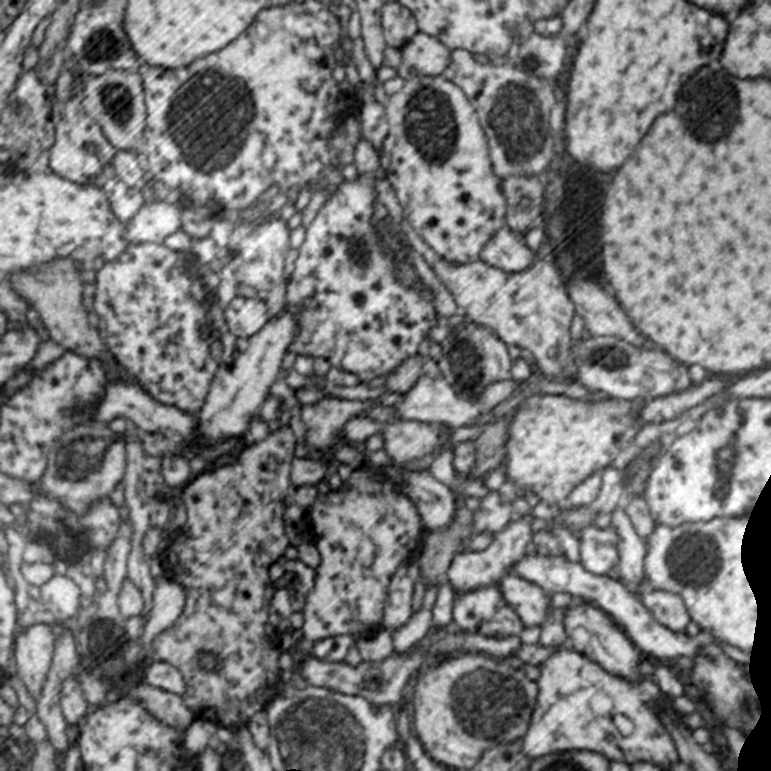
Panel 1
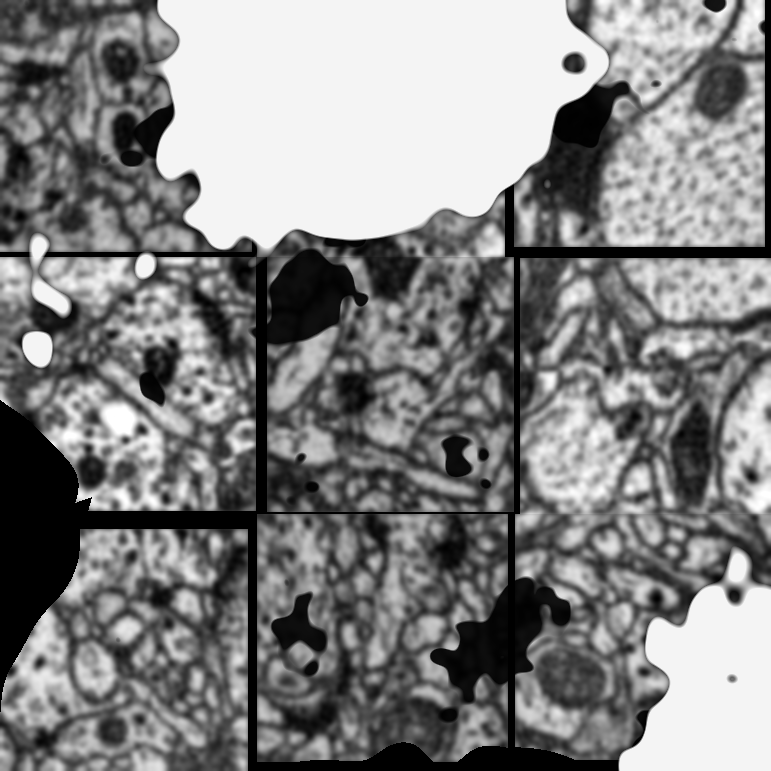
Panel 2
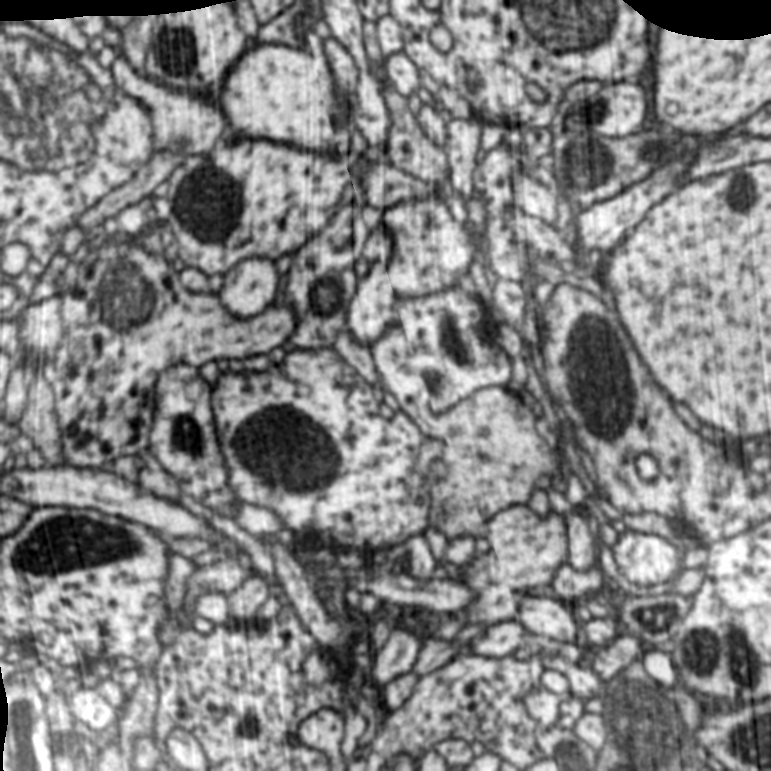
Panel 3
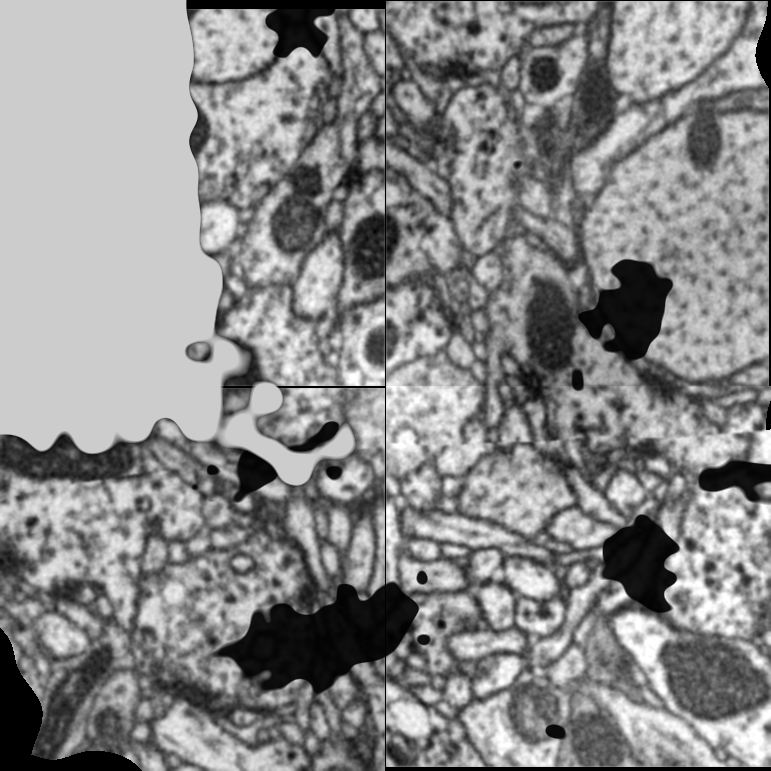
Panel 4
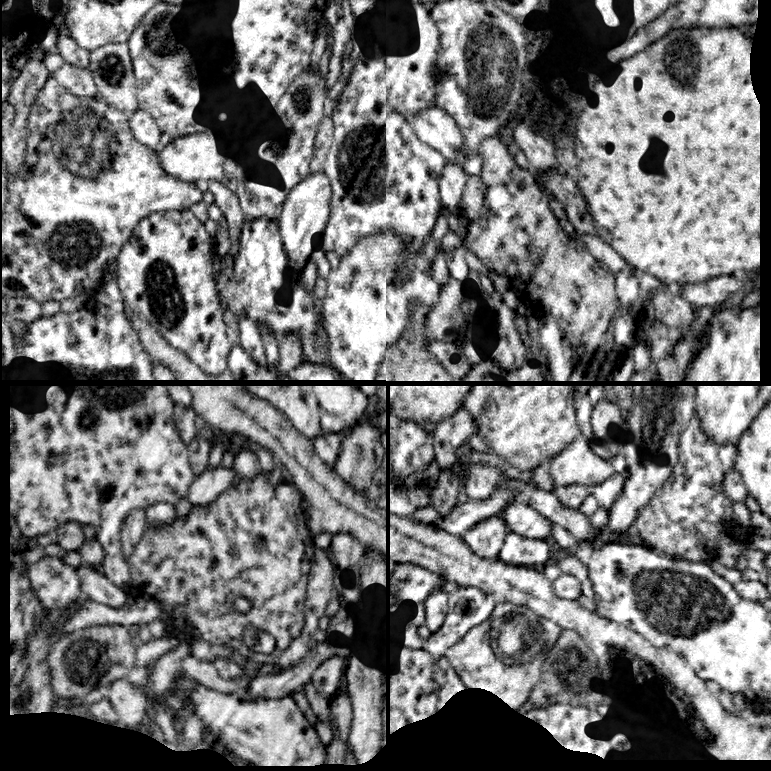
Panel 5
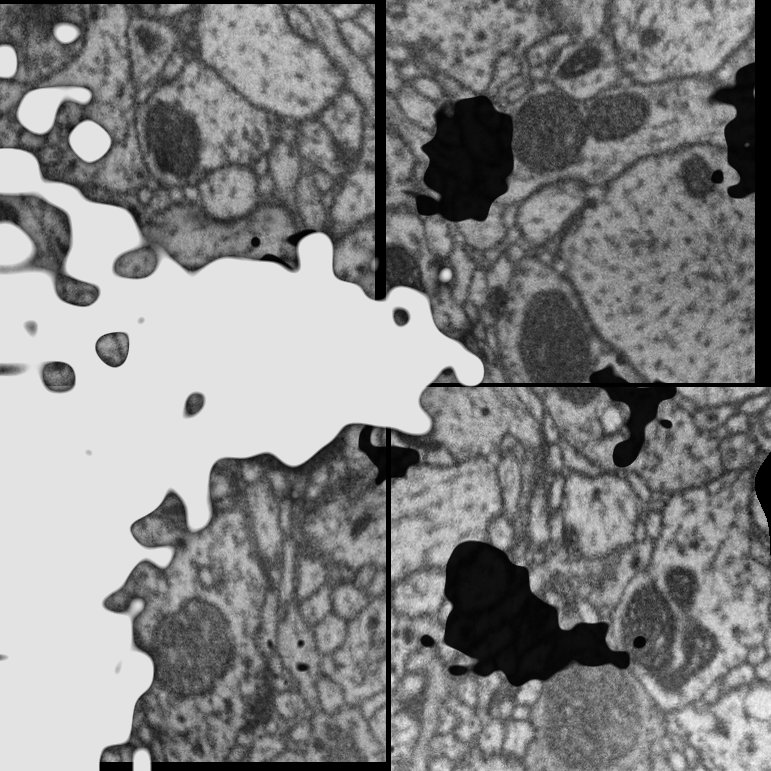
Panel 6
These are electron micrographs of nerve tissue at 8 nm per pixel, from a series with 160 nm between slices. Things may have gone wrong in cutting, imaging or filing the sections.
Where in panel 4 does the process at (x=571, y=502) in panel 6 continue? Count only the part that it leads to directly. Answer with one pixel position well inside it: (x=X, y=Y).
(x=624, y=493)

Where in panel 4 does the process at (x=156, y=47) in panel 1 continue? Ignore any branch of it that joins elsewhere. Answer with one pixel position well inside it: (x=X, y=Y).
(x=227, y=38)

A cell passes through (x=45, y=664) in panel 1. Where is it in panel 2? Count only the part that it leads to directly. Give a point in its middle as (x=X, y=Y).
(x=97, y=671)

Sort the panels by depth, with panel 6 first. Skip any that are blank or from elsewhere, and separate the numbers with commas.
6, 3, 4, 5, 2, 1

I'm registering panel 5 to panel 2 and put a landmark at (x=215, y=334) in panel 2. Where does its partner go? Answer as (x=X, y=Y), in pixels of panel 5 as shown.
(x=215, y=252)

